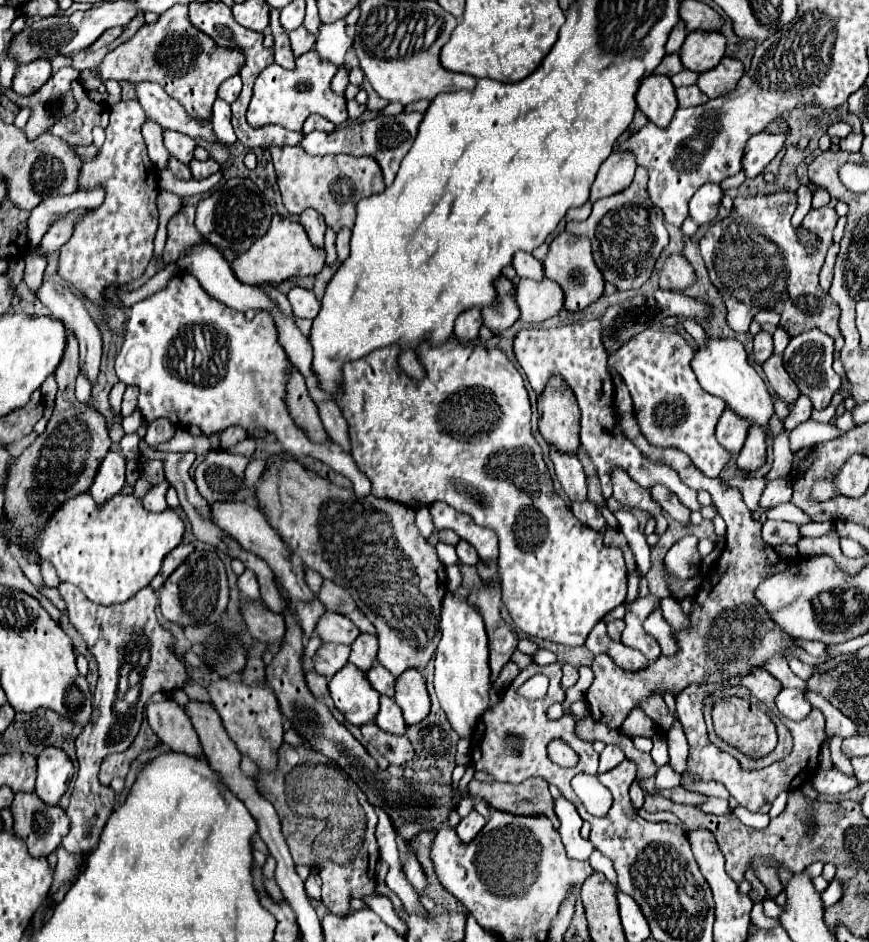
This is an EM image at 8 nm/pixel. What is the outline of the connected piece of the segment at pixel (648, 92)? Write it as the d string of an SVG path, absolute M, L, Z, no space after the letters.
M653 74L647 80L643 80L635 98L637 98L637 108L647 116L647 120L661 128L665 128L671 122L677 110L675 86L667 76Z

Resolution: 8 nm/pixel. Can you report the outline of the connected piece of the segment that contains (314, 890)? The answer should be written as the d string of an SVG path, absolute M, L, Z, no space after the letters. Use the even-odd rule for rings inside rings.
M310 874L304 882L305 890L308 896L317 901L321 900L322 881L318 874Z

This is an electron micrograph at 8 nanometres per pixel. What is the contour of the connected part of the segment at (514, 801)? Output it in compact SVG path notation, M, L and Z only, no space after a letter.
M529 778L517 786L471 780L467 790L471 798L485 800L493 810L503 810L509 814L545 814L553 826L559 828L559 820L553 812L549 784L543 778Z

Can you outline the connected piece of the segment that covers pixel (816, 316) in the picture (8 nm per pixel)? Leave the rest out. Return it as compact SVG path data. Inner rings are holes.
M789 190L773 192L773 194L757 194L757 196L737 196L733 210L727 218L715 222L707 234L701 240L701 254L705 260L705 266L709 270L709 278L713 286L719 290L723 296L725 308L727 308L727 324L735 332L747 332L753 316L759 310L775 310L781 314L781 320L785 322L785 332L789 336L803 334L807 330L819 328L825 334L839 334L839 306L833 304L831 296L825 294L819 286L819 272L825 262L825 254L831 244L833 244L833 230L837 224L837 214L835 209L824 206L819 209L812 209L808 214L808 227L812 227L812 232L817 236L818 242L815 248L805 248L799 242L799 232L795 226L791 226L791 216L795 212L797 196ZM757 238L769 238L771 250L759 250Z

